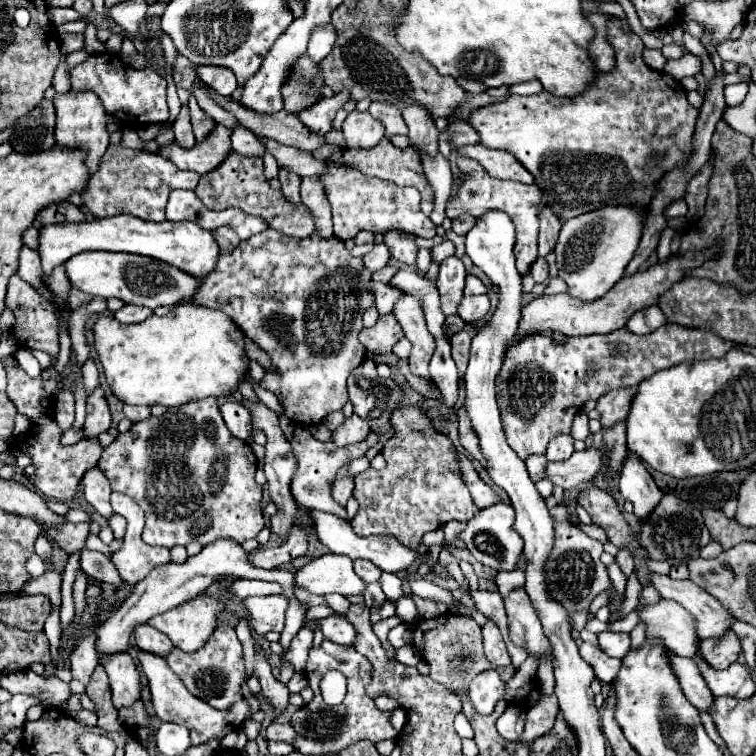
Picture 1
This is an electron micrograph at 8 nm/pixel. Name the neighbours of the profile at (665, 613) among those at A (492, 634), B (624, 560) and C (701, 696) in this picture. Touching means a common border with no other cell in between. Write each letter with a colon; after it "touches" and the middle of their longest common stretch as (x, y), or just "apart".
A: apart
B: apart
C: touches (679, 655)

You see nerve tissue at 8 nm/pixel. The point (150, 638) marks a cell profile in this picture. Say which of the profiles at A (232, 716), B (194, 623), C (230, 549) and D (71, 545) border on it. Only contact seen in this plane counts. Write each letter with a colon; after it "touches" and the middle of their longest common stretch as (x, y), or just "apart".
A: touches (152, 653)
B: touches (163, 634)
C: touches (136, 626)
D: apart

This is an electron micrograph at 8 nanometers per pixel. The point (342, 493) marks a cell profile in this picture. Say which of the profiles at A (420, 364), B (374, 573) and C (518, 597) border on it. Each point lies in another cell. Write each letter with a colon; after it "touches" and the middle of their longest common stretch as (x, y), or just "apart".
A: apart
B: apart
C: apart

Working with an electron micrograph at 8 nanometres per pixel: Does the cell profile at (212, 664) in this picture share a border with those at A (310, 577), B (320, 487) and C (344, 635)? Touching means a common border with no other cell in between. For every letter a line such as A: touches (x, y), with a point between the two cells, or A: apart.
A: apart
B: apart
C: apart

